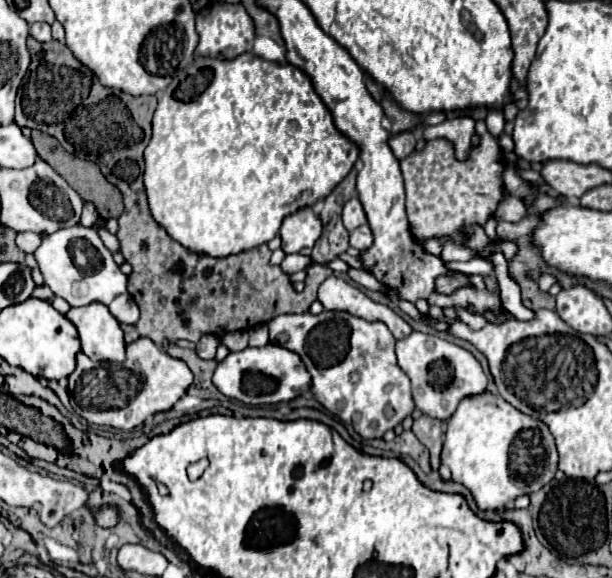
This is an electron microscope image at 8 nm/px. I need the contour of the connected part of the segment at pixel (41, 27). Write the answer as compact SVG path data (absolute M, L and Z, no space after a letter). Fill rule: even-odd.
M37 22L31 26L31 36L37 38L39 42L49 42L51 40L51 26L45 22Z

